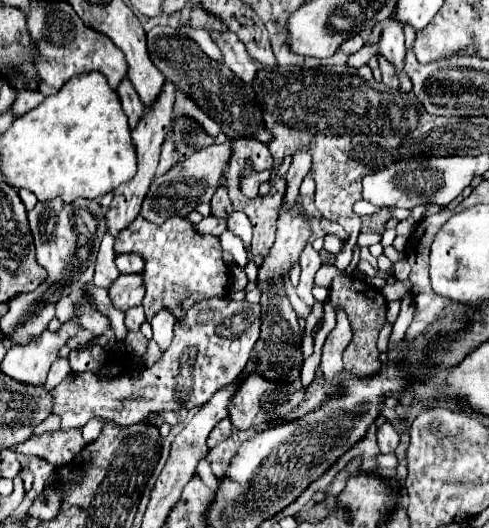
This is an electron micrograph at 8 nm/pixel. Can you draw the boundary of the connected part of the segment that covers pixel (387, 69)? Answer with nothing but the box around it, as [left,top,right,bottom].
[378,53,398,87]

